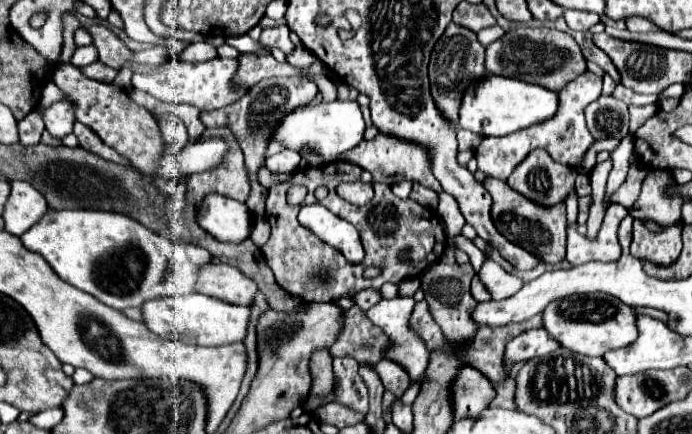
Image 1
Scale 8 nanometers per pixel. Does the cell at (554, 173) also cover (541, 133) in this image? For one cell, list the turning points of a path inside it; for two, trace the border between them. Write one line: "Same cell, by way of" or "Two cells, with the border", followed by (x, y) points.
Two cells, with the border (522, 163), (523, 159), (526, 159), (531, 151), (541, 148), (547, 151), (557, 163), (574, 168)

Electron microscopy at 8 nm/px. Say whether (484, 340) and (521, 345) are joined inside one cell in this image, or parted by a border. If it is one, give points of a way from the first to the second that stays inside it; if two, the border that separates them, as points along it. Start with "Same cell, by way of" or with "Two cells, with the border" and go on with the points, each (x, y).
Two cells, with the border (508, 376), (506, 368), (504, 368), (503, 357), (507, 343), (513, 337), (529, 329), (542, 328)

